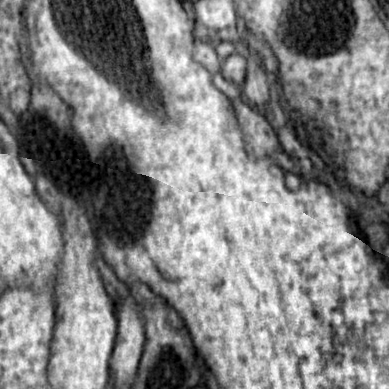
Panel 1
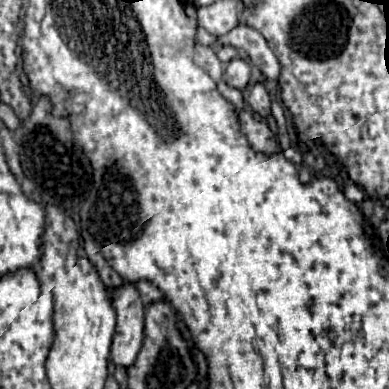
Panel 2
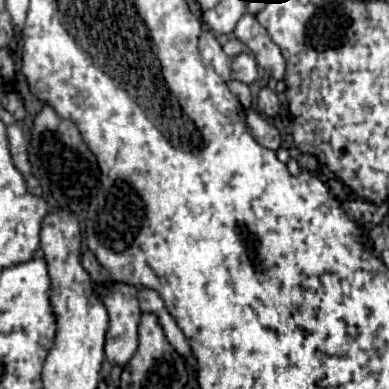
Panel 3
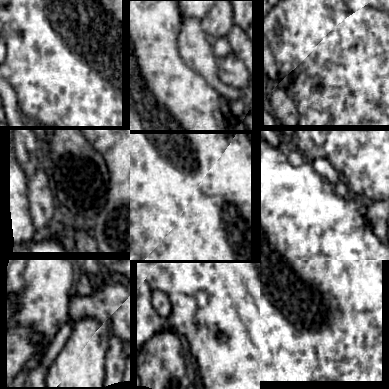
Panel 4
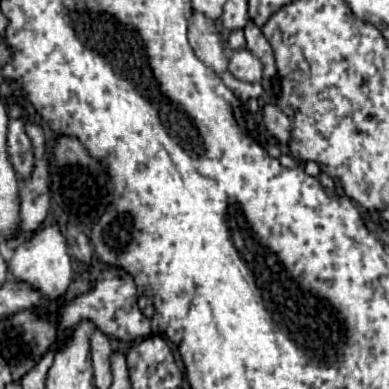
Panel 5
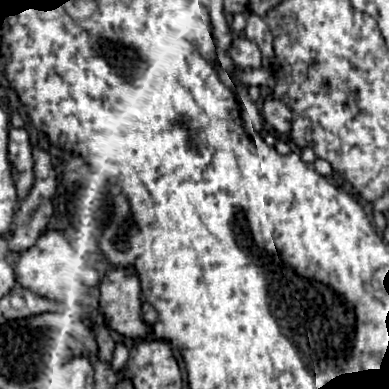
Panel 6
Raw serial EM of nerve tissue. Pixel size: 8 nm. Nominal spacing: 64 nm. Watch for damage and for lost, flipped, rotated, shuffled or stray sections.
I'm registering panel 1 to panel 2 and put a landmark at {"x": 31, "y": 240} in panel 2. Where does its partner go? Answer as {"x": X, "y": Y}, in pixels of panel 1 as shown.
{"x": 45, "y": 238}

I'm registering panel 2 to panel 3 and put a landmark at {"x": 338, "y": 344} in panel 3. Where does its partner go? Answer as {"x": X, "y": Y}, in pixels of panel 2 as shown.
{"x": 344, "y": 340}

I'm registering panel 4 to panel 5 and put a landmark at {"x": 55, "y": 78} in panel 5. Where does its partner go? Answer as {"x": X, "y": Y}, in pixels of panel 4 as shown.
{"x": 42, "y": 79}

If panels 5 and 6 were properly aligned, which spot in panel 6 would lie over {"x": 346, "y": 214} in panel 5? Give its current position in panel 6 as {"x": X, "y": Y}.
{"x": 345, "y": 201}

